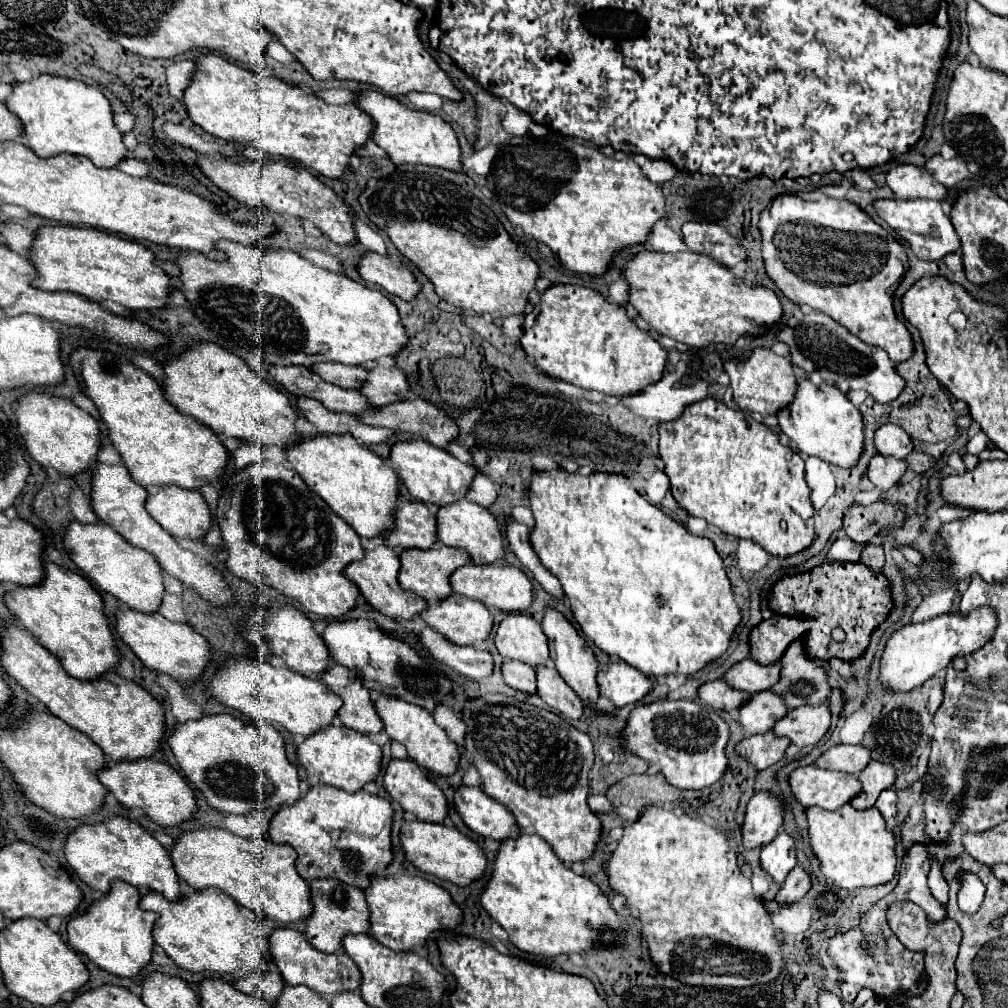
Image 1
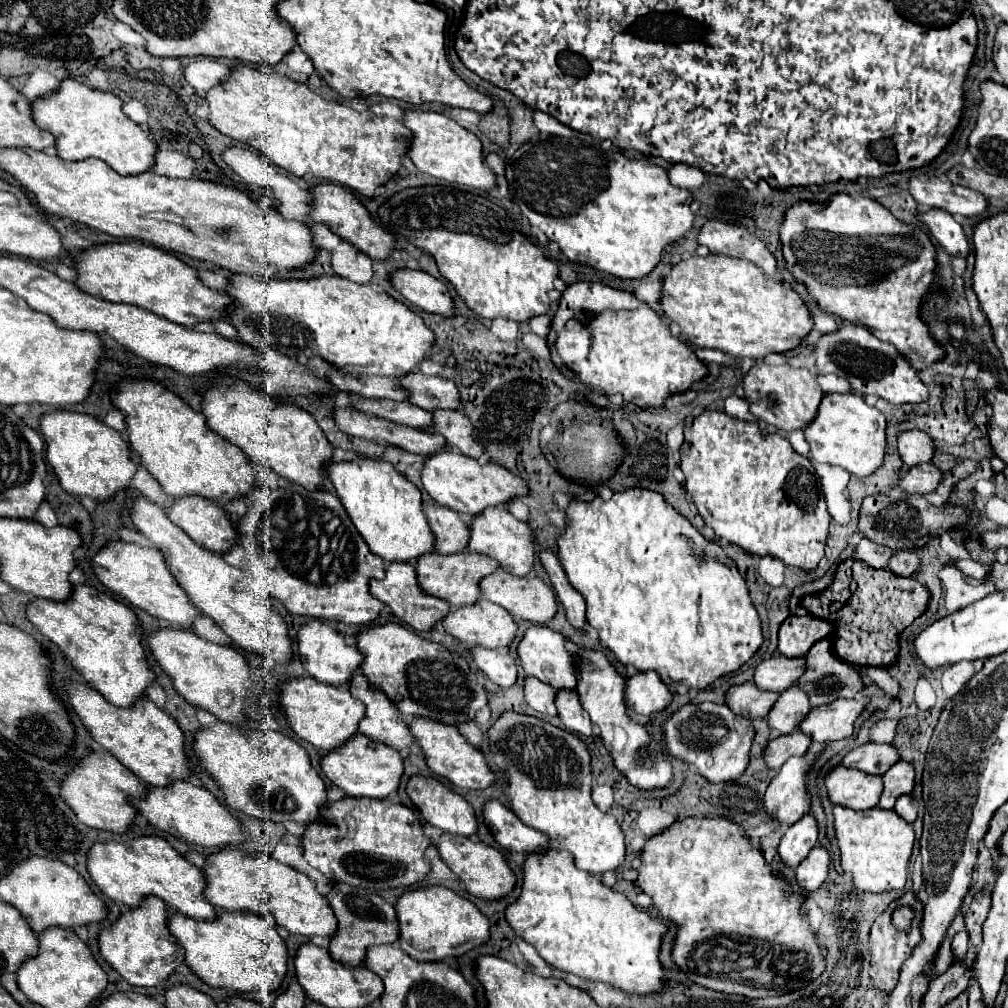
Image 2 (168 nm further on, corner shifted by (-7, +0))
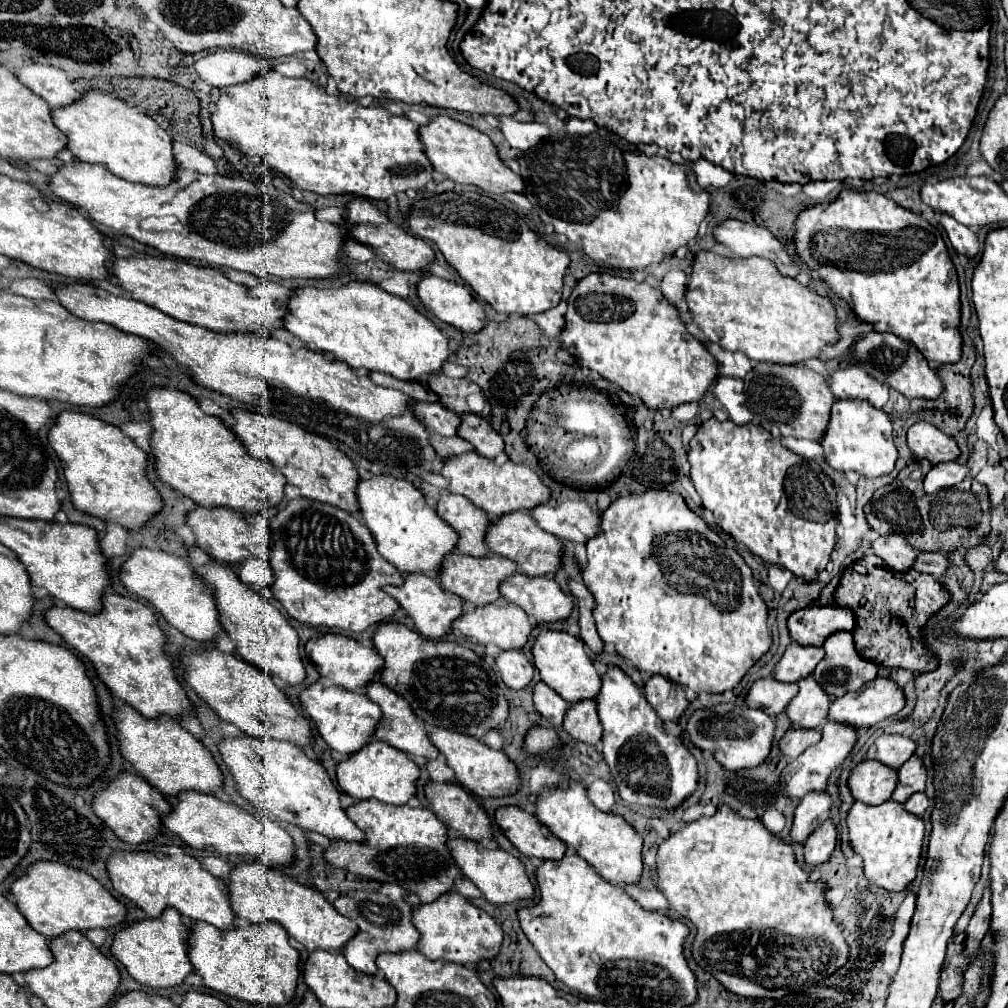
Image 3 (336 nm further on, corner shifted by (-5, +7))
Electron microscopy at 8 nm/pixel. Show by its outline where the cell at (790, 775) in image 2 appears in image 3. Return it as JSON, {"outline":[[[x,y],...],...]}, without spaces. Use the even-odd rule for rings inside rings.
{"outline":[[[826,721],[824,727],[822,727],[822,739],[808,747],[798,759],[794,759],[792,763],[786,765],[786,769],[782,771],[782,777],[780,777],[780,785],[782,789],[792,797],[792,799],[802,799],[806,793],[810,791],[824,791],[826,789],[826,783],[828,783],[828,777],[832,775],[834,769],[838,769],[844,759],[852,753],[854,745],[858,741],[858,731],[856,727],[852,725],[846,725],[846,723],[836,723],[836,721]]]}

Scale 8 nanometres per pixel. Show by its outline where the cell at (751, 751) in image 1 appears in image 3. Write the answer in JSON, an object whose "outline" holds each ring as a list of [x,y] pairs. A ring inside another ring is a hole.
{"outline":[[[802,727],[790,729],[780,741],[780,751],[792,761],[816,741],[820,741],[820,729],[802,729]]]}

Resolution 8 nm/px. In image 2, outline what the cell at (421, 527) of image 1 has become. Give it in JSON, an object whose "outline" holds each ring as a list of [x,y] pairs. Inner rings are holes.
{"outline":[[[430,504],[424,508],[426,520],[434,534],[434,550],[438,554],[454,554],[462,552],[468,544],[470,532],[468,524],[460,514],[440,504]]]}

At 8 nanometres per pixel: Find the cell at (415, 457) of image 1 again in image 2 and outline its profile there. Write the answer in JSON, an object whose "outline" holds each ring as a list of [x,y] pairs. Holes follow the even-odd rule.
{"outline":[[[442,450],[432,454],[424,462],[420,474],[422,474],[422,486],[432,496],[432,500],[438,502],[440,506],[450,506],[450,510],[462,516],[476,516],[488,506],[504,506],[510,498],[528,494],[526,482],[520,476],[514,476],[504,466],[494,462],[478,464],[478,460],[452,450]]]}

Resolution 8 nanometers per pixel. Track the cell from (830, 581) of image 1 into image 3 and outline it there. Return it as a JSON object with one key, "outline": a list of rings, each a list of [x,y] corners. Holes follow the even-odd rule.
{"outline":[[[864,557],[844,571],[834,599],[838,605],[854,611],[854,643],[864,659],[888,669],[910,669],[916,673],[936,669],[936,657],[922,643],[920,631],[932,613],[938,613],[950,601],[950,593],[932,575],[912,573],[912,581],[906,581],[886,565],[874,565],[874,557]]]}

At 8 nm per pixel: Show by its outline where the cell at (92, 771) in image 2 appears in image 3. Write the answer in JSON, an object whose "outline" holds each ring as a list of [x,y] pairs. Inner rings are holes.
{"outline":[[[122,773],[120,777],[114,779],[114,783],[108,783],[104,791],[96,793],[92,807],[94,813],[116,833],[116,837],[132,845],[154,839],[160,833],[162,817],[172,811],[170,801],[158,789],[154,789],[146,779],[134,773]]]}

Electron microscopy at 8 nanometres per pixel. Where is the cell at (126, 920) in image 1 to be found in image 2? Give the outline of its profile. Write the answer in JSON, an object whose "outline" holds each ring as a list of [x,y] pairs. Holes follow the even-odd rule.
{"outline":[[[146,896],[138,908],[122,912],[108,928],[98,934],[102,958],[132,986],[158,986],[172,970],[184,962],[184,950],[176,946],[174,936],[166,928],[166,904],[160,898]]]}

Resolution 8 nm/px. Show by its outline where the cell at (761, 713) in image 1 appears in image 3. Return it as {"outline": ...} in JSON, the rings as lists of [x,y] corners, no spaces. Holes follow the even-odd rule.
{"outline":[[[806,677],[798,681],[798,695],[790,701],[786,713],[792,719],[794,727],[804,729],[816,729],[828,719],[830,709],[830,697],[820,689],[820,685],[814,681],[814,677]]]}

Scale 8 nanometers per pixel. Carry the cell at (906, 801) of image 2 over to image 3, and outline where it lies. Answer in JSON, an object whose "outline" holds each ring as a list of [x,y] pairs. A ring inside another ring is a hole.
{"outline":[[[916,793],[916,795],[912,795],[912,797],[904,803],[904,809],[910,811],[910,813],[914,813],[914,815],[924,815],[926,809],[928,809],[928,797],[926,797],[926,793]]]}

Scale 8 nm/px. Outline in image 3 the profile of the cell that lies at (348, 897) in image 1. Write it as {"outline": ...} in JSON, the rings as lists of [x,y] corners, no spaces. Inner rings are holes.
{"outline":[[[350,891],[346,895],[340,895],[336,899],[334,907],[338,909],[338,913],[352,919],[360,927],[358,935],[352,937],[342,949],[342,955],[346,957],[346,961],[360,973],[378,975],[376,957],[380,953],[412,951],[412,949],[416,949],[416,945],[420,941],[420,933],[412,925],[412,907],[406,901],[402,901],[402,905],[400,905],[400,901],[392,901],[390,897],[386,897],[378,891]]]}

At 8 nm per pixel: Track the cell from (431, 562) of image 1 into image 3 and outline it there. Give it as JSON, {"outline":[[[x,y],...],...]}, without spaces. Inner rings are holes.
{"outline":[[[448,555],[446,561],[444,561],[444,571],[440,573],[440,583],[446,591],[452,591],[456,593],[458,597],[462,597],[466,603],[470,605],[476,605],[476,607],[482,607],[482,605],[490,605],[494,603],[500,595],[500,583],[516,573],[516,563],[506,559],[506,557],[498,557],[498,555],[490,555],[490,557],[468,557],[468,555]]]}

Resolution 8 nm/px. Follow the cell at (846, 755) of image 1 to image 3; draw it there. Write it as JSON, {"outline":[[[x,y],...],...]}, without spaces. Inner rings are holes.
{"outline":[[[882,735],[868,749],[868,759],[876,759],[892,769],[904,765],[916,751],[916,743],[908,735]]]}

